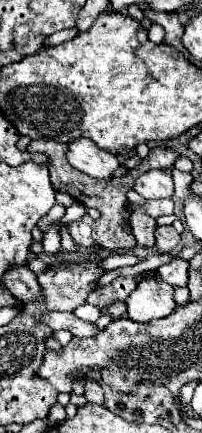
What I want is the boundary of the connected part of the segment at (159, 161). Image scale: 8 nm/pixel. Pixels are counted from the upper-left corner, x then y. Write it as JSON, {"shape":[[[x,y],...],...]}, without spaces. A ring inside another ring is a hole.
{"shape":[[[31,140],[29,144],[29,152],[43,152],[49,156],[49,172],[51,172],[51,184],[54,190],[57,192],[65,192],[69,196],[73,196],[75,200],[87,206],[87,208],[95,208],[99,210],[99,218],[93,220],[93,218],[81,218],[77,222],[73,222],[69,226],[69,234],[71,238],[79,244],[79,246],[89,246],[89,248],[101,248],[103,252],[127,252],[127,250],[133,250],[137,246],[137,240],[133,238],[131,230],[129,230],[129,206],[127,206],[127,192],[133,188],[135,180],[157,168],[157,170],[171,170],[175,160],[179,158],[177,152],[165,148],[165,146],[155,146],[151,148],[149,156],[133,170],[129,170],[125,176],[121,178],[111,178],[107,180],[107,184],[99,184],[99,180],[91,180],[89,176],[85,176],[83,172],[79,172],[77,168],[73,168],[69,162],[67,162],[67,144],[61,144],[61,142],[55,142],[55,140]]]}

